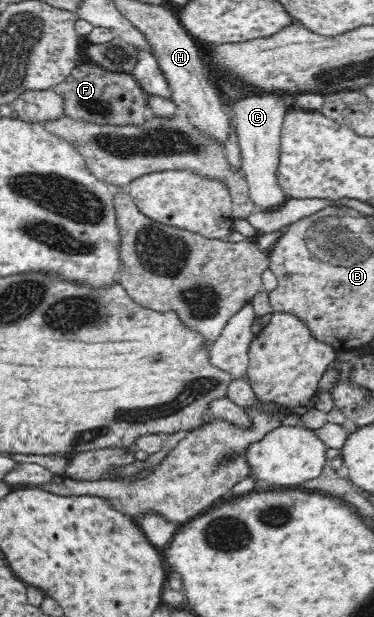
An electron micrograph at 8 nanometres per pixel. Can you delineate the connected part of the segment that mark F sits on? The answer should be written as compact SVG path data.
M82 60L71 75L51 88L63 98L65 114L89 123L137 127L149 118L144 91L131 73L107 70Z

